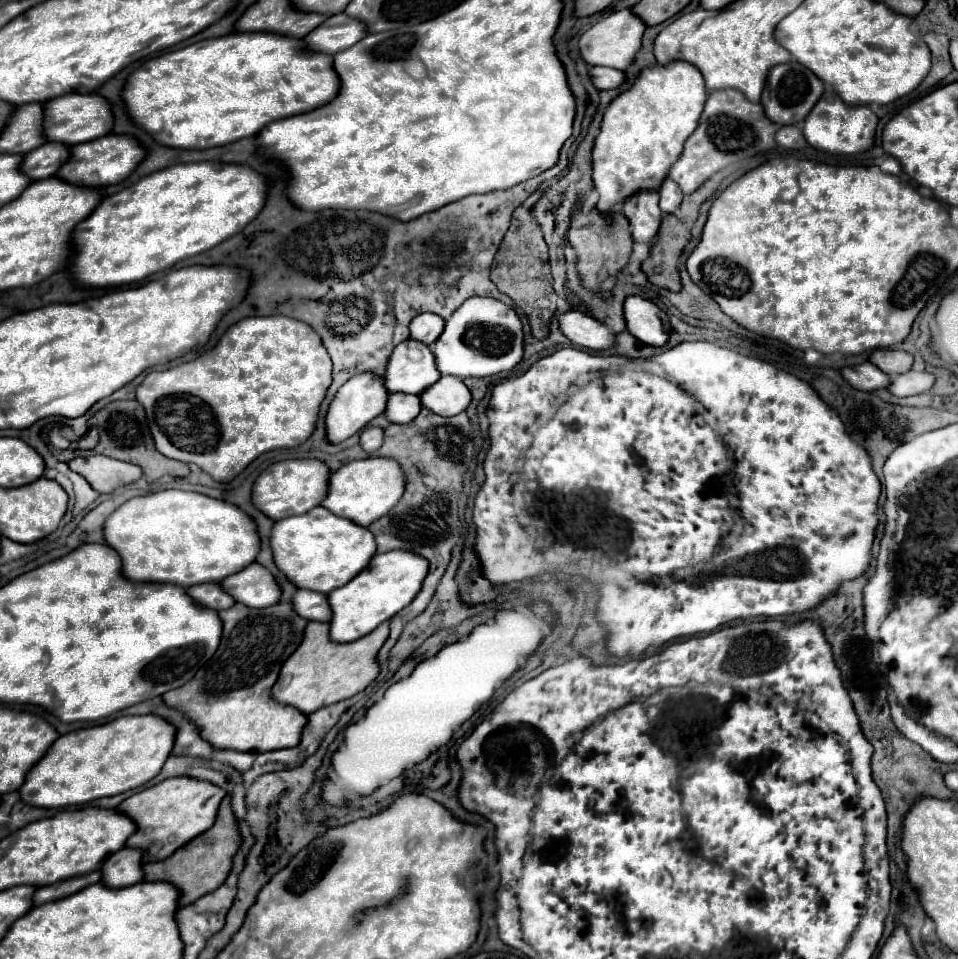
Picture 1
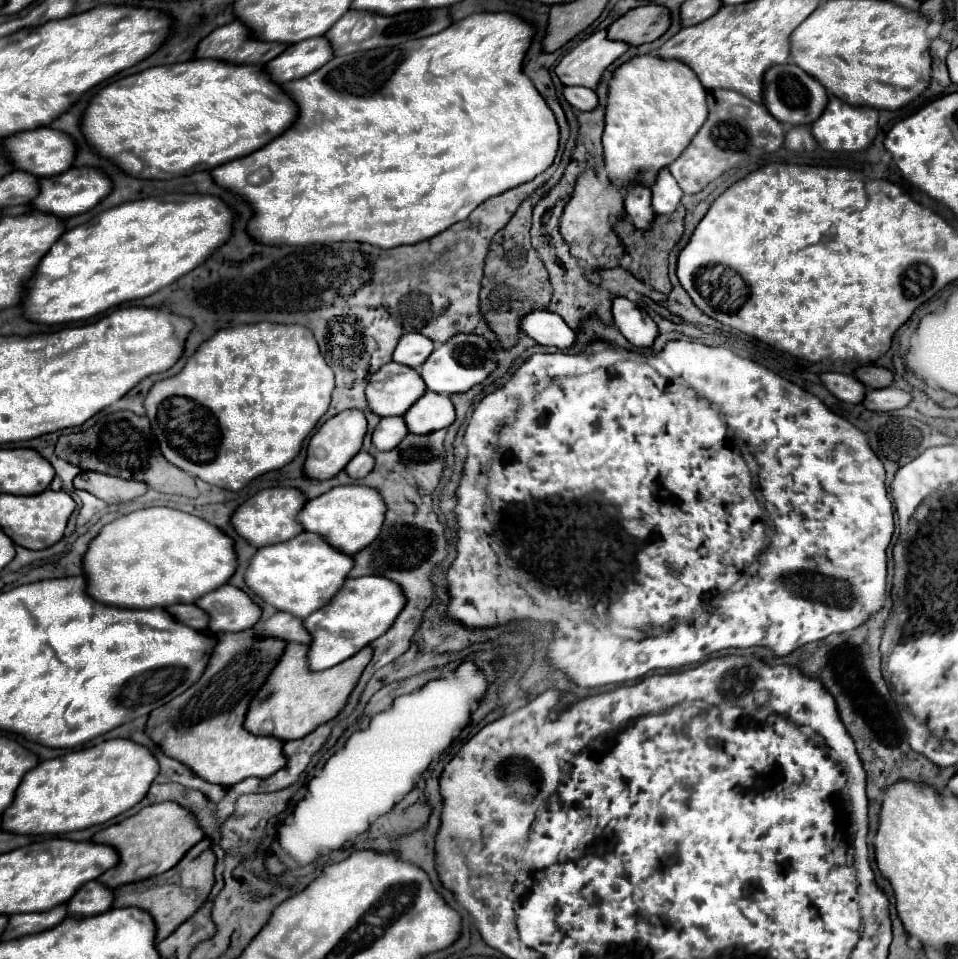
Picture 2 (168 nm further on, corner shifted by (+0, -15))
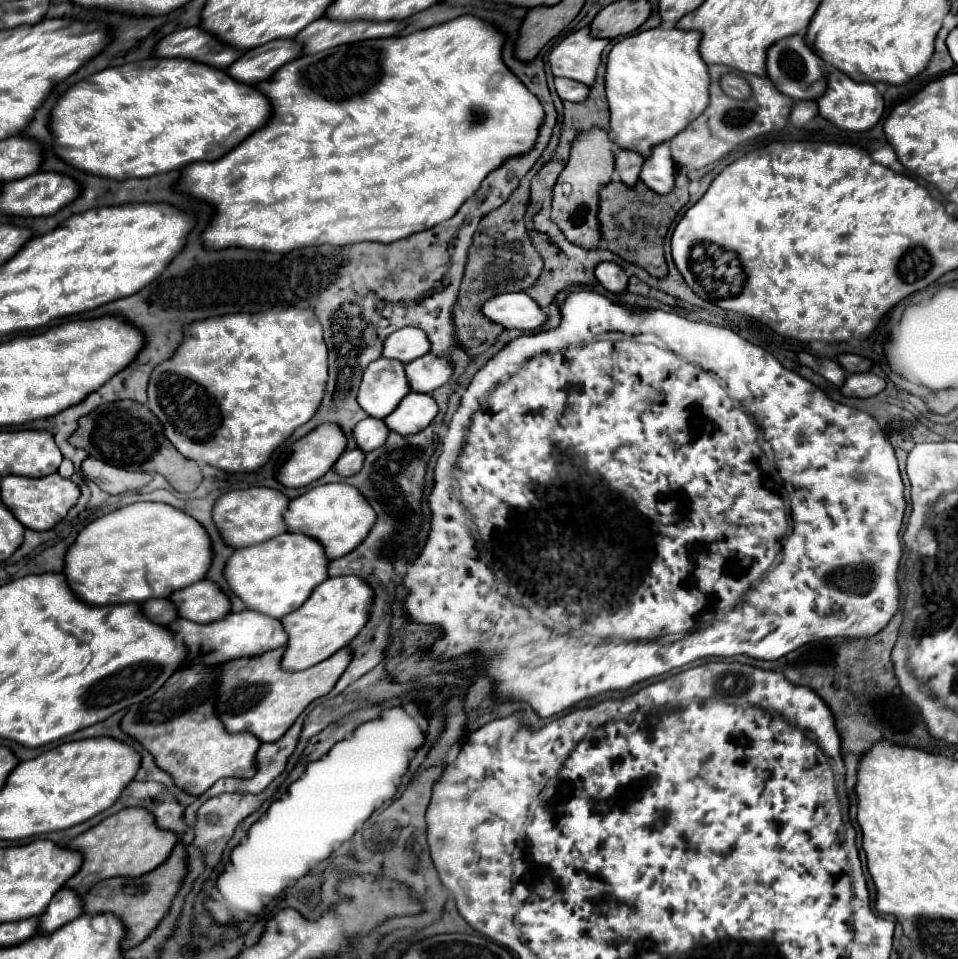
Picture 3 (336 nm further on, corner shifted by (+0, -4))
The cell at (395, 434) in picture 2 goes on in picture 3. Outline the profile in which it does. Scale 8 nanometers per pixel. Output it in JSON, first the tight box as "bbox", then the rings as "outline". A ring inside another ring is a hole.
{"bbox":[354,417,390,453],"outline":[[[376,417],[362,419],[354,429],[354,437],[358,441],[358,447],[366,453],[370,449],[384,445],[384,441],[388,439],[388,433],[390,433],[390,429],[386,427],[386,423],[382,419],[376,419]]]}

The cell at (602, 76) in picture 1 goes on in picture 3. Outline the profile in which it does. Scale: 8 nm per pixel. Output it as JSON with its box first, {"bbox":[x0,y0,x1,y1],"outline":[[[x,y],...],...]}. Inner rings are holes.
{"bbox":[554,79,590,101],"outline":[[[554,79],[554,85],[556,85],[556,91],[558,95],[564,99],[564,101],[586,101],[588,93],[590,93],[590,87],[588,85],[582,85],[574,79]]]}

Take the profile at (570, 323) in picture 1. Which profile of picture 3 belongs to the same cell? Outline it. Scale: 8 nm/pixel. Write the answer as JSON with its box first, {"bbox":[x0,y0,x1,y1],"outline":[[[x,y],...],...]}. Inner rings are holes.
{"bbox":[484,293,548,331],"outline":[[[504,293],[484,305],[484,315],[492,321],[522,331],[534,331],[548,321],[544,309],[528,293]]]}

